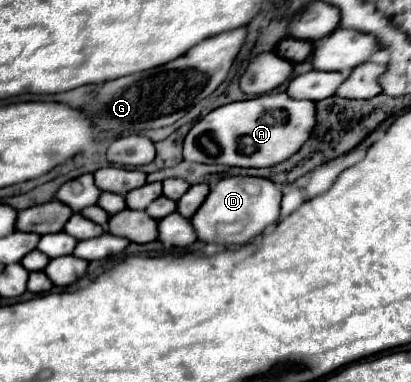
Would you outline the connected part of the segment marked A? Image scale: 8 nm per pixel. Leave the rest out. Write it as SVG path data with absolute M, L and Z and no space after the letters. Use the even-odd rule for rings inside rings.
M286 92L220 106L198 120L184 140L184 160L226 164L240 168L266 168L288 160L314 128L314 102L294 100Z

